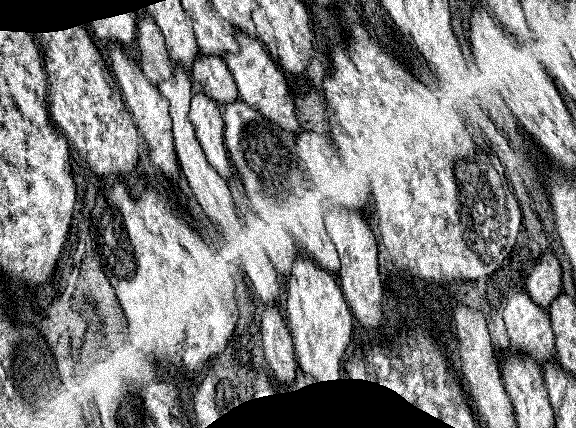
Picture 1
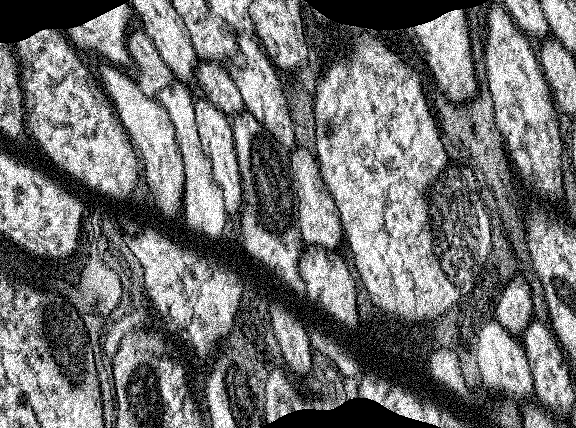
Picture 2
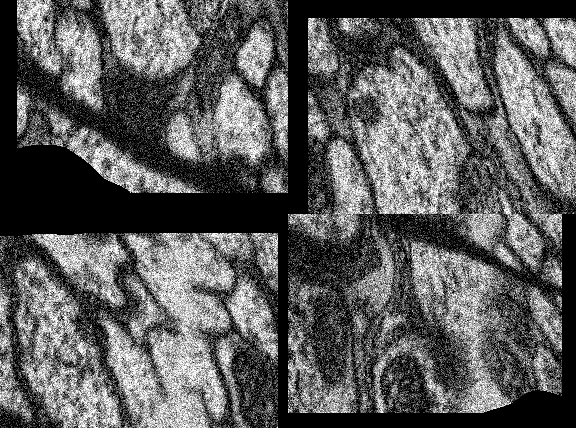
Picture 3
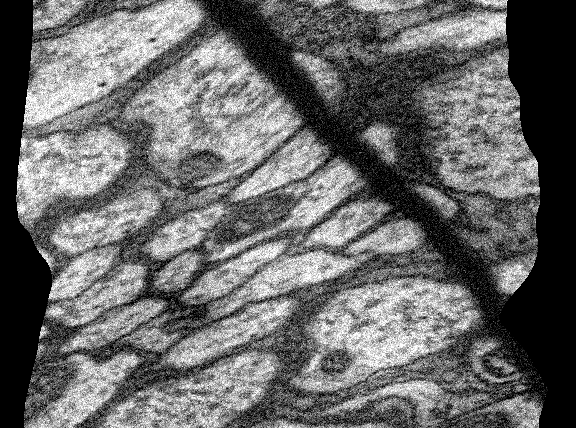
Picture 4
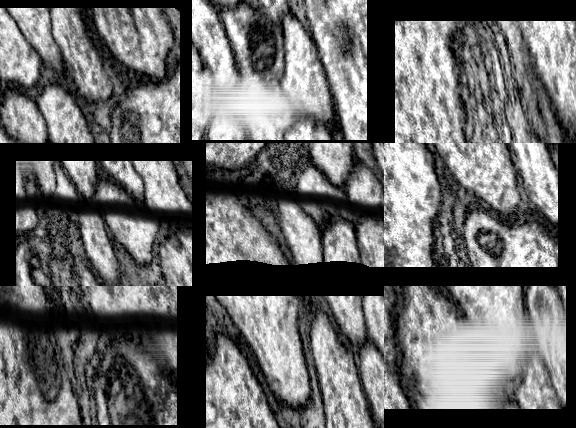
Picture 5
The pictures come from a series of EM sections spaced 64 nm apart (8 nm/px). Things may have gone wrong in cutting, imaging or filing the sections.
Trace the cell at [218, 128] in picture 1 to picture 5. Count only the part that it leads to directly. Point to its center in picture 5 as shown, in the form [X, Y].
[203, 22]

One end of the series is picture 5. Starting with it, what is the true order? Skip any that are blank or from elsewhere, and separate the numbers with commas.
5, 4, 3, 2, 1

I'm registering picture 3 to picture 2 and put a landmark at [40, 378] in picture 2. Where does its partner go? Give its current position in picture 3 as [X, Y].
[299, 368]

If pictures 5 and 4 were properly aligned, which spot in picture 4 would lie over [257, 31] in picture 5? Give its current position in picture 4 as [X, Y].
[239, 227]

